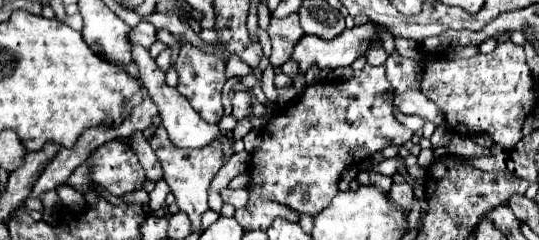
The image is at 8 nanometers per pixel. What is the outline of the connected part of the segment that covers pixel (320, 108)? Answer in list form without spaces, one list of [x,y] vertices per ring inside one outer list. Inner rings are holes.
[[[365,64],[361,72],[355,72],[351,80],[318,82],[308,86],[300,100],[275,115],[263,132],[263,144],[251,156],[249,184],[247,188],[261,198],[285,204],[299,214],[315,216],[329,206],[331,198],[339,192],[341,172],[351,162],[363,162],[375,152],[395,144],[401,146],[411,140],[413,132],[397,122],[393,116],[393,90],[385,76],[385,66]]]

